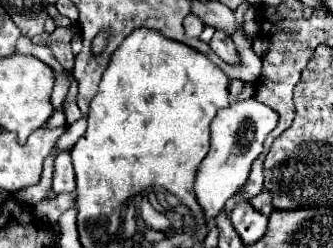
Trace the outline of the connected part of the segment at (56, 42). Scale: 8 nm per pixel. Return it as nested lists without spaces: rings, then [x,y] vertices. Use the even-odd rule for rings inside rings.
[[[68,25],[68,27],[56,27],[52,33],[50,33],[50,41],[48,41],[48,47],[52,49],[56,61],[66,69],[70,71],[74,67],[74,55],[70,51],[70,41],[72,37],[78,33],[76,27]]]

